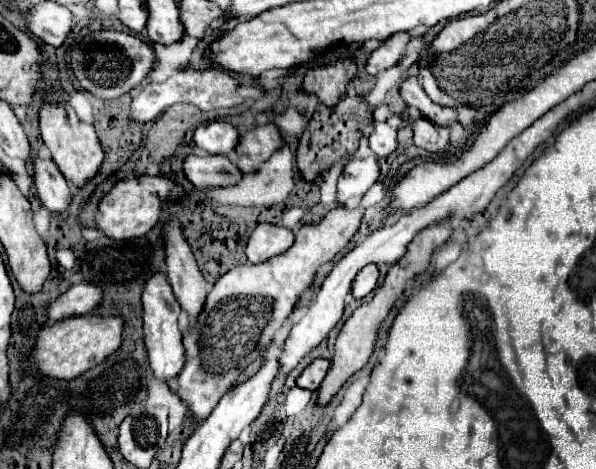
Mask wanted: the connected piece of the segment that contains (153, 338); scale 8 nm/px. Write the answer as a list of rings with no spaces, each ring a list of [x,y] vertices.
[[[155,271],[147,277],[147,283],[143,287],[143,331],[145,331],[145,347],[149,353],[151,369],[161,381],[169,381],[177,377],[177,373],[183,369],[185,363],[185,349],[181,343],[181,331],[177,327],[177,317],[181,313],[181,307],[171,291],[171,285],[167,283],[167,277],[161,271]]]

